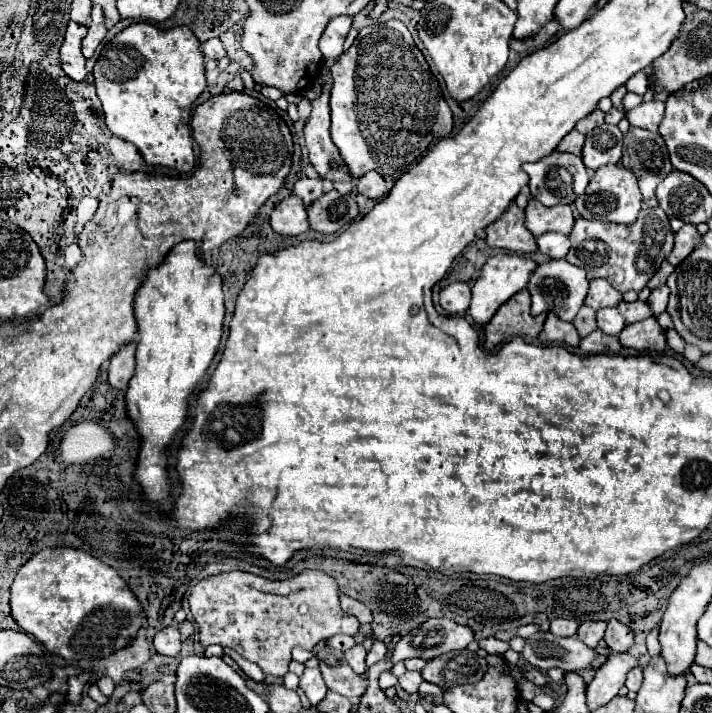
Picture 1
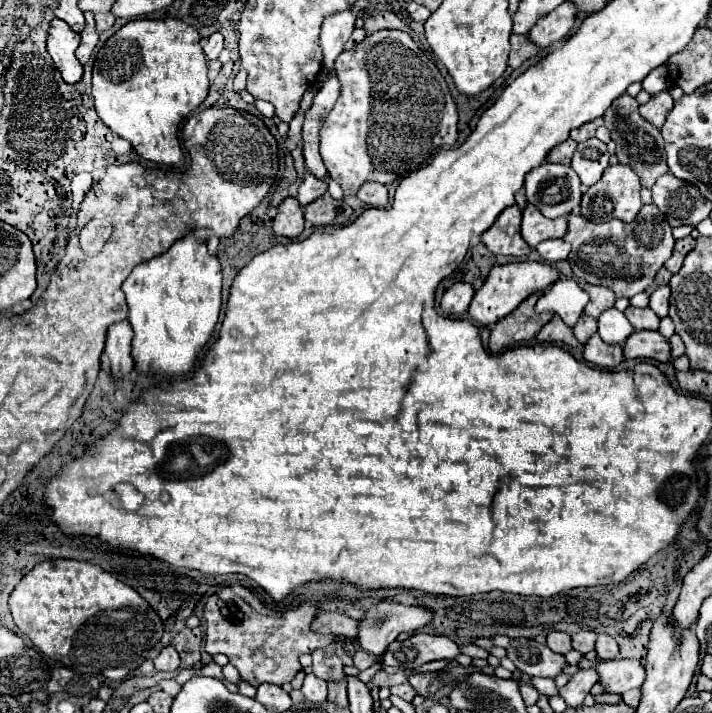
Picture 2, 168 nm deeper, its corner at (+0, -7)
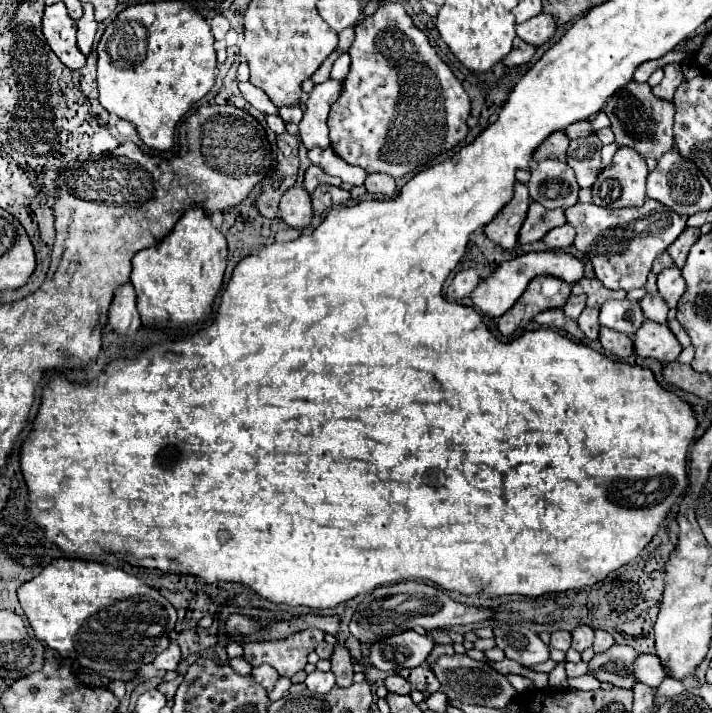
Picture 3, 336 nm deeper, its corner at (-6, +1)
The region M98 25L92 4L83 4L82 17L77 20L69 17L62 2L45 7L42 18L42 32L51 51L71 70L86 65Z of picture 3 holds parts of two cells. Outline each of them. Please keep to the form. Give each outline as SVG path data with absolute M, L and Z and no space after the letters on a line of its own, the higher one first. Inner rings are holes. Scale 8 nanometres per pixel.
M62 2L45 7L42 32L56 57L71 70L82 69L87 57L77 47L76 20L69 17Z
M83 4L83 14L76 20L77 26L77 47L84 56L89 55L93 49L96 31L99 23L96 21L92 4Z

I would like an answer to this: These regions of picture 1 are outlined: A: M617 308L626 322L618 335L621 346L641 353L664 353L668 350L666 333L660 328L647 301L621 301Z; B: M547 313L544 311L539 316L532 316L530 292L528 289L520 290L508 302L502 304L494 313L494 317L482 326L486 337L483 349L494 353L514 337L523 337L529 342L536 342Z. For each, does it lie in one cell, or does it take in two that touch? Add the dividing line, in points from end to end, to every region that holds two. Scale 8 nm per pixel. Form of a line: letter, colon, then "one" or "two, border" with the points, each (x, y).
A: two, border (653, 315), (639, 320), (626, 324)
B: one

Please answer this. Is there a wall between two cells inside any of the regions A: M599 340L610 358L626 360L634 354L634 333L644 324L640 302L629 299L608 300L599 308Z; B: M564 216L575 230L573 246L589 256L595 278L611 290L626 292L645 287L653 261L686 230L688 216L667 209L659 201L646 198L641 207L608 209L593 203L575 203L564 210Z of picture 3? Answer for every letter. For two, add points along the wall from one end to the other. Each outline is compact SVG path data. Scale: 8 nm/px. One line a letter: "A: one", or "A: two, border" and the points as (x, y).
A: two, border (601, 326), (624, 332), (631, 337)
B: one

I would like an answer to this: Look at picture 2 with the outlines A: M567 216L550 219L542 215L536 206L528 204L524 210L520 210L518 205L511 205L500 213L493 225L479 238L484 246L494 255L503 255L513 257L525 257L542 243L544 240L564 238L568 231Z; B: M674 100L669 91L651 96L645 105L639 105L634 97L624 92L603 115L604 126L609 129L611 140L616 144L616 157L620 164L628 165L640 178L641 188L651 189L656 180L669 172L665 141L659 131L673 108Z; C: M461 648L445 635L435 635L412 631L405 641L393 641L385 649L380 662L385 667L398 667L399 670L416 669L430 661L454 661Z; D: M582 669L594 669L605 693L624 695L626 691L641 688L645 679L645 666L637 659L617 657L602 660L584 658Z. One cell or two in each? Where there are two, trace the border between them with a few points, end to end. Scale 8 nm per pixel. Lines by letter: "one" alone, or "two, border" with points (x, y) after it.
A: two, border (523, 210), (520, 220), (520, 234), (532, 249)
B: two, border (639, 105), (639, 113), (658, 130)
C: one
D: one

